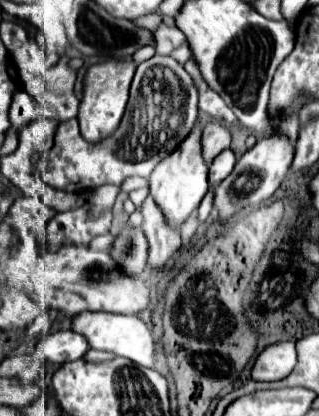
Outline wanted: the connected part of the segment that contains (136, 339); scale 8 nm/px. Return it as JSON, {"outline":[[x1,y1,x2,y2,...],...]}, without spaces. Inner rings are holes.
{"outline":[[85,312,83,316,77,316,73,320,73,330,83,334,91,348,95,350,107,350,115,356,123,356,133,360,139,366,153,368,157,362,157,342,153,340,151,328,137,316,121,316,121,314,109,314,109,312]]}

